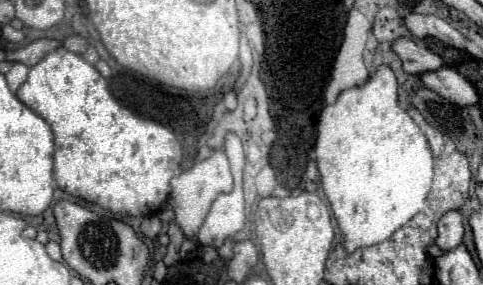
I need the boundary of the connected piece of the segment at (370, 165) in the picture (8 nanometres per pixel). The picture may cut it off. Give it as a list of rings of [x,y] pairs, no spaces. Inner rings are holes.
[[[379,66],[363,86],[343,90],[335,104],[323,108],[317,126],[315,160],[321,174],[321,186],[343,234],[343,248],[347,254],[391,238],[395,230],[421,212],[433,182],[433,156],[429,142],[411,116],[399,108],[397,78],[389,66]]]

